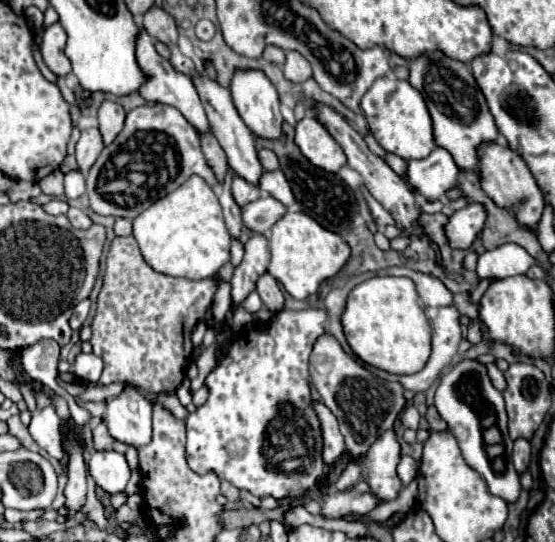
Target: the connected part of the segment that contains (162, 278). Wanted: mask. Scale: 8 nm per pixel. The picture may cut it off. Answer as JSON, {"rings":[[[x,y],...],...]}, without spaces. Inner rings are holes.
{"rings":[[[115,237],[107,253],[103,289],[99,293],[97,313],[91,323],[93,353],[99,355],[105,363],[97,383],[99,385],[133,383],[145,393],[175,393],[175,389],[181,385],[185,377],[185,369],[191,363],[191,355],[193,355],[191,329],[197,321],[203,319],[205,311],[211,307],[215,287],[217,283],[213,279],[193,281],[193,279],[169,277],[169,275],[157,273],[153,267],[145,263],[137,247],[137,241],[133,237]]]}

